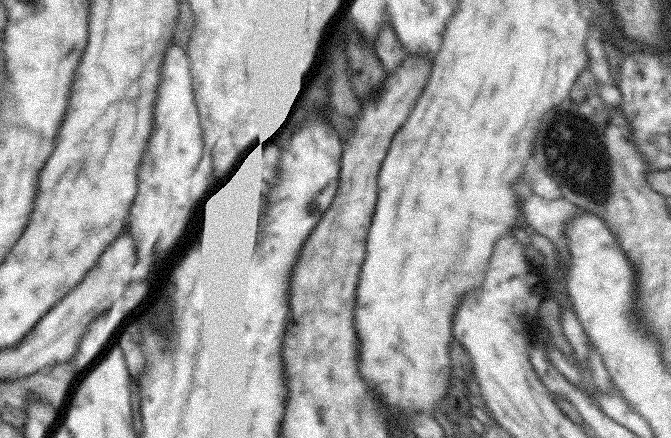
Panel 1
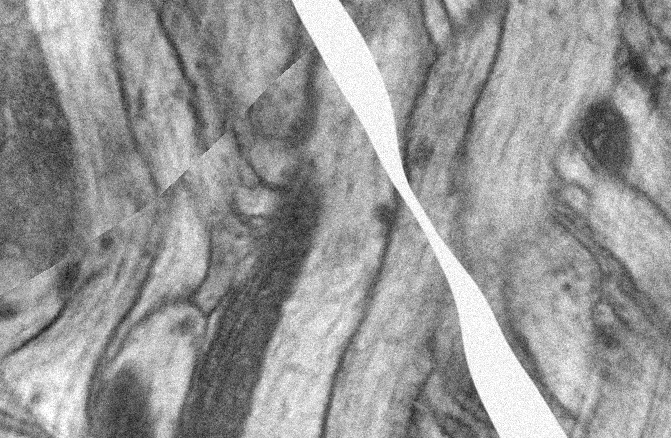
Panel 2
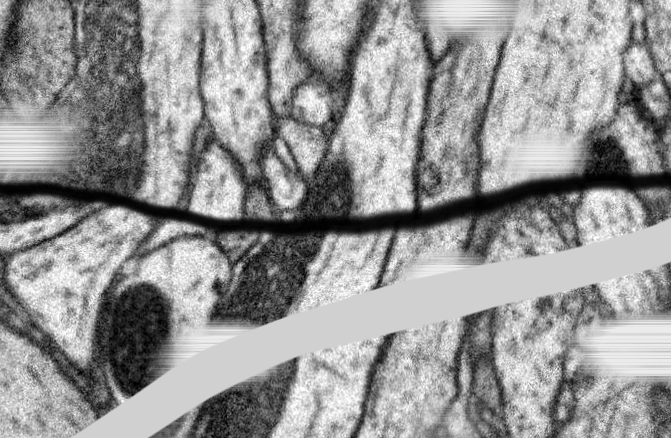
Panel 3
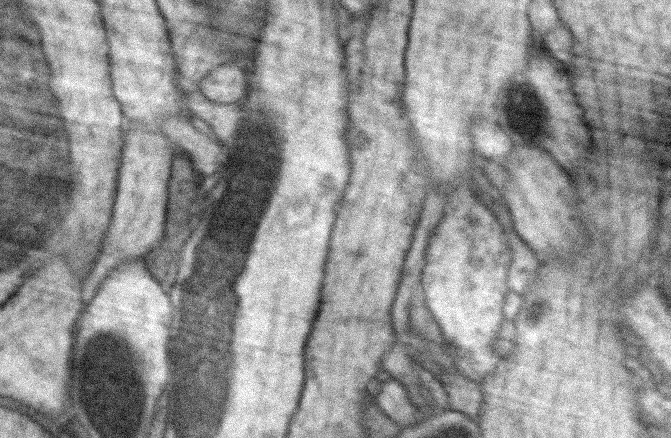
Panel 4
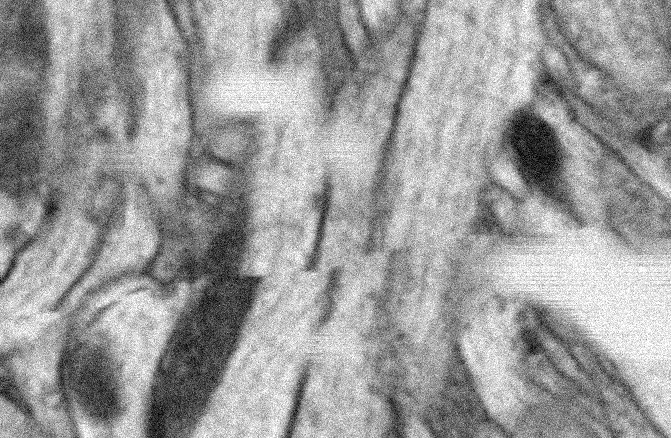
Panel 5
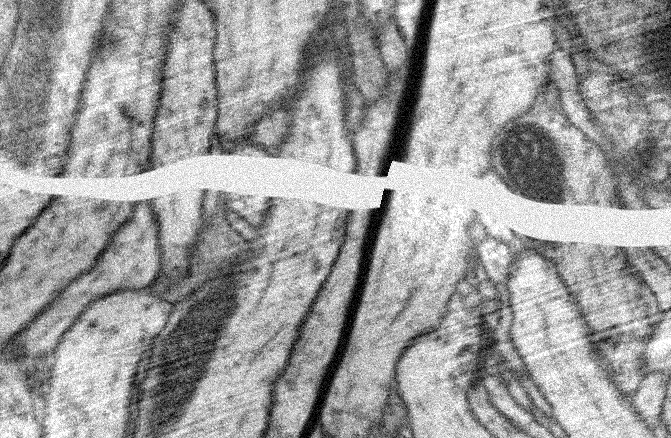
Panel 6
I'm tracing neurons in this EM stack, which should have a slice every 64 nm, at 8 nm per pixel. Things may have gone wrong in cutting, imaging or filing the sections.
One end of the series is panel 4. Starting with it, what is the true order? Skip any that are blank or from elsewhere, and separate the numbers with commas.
4, 3, 2, 5, 6, 1

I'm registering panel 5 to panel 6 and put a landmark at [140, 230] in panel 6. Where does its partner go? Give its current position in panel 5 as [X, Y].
[133, 225]

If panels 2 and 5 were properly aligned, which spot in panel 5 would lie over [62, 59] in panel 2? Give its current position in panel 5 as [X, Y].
[64, 15]

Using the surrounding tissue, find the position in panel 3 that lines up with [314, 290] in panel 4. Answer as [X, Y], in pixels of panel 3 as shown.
[377, 274]

